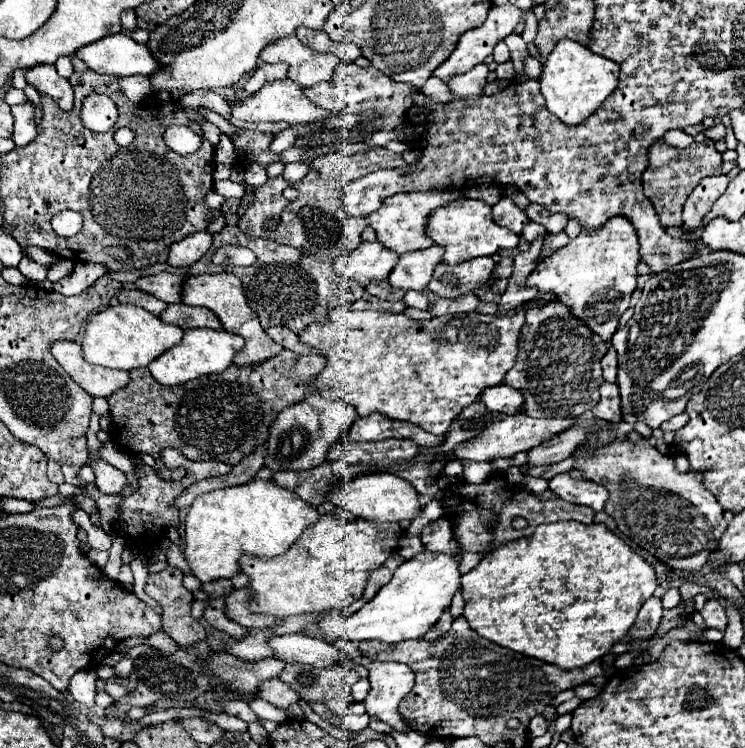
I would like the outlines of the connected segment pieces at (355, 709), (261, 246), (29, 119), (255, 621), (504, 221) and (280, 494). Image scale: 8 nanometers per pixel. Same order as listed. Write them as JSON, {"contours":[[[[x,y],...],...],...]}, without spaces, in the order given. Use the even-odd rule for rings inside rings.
{"contours":[[[[354,702],[350,706],[350,714],[346,716],[336,716],[334,714],[334,726],[338,728],[346,728],[346,730],[352,730],[352,732],[358,732],[362,728],[368,726],[368,714],[366,714],[366,708],[362,702]]],[[[224,226],[218,234],[214,234],[212,250],[206,252],[196,264],[190,266],[190,274],[206,274],[214,270],[212,254],[218,246],[236,244],[236,246],[248,246],[256,252],[258,264],[250,268],[238,268],[234,266],[230,272],[234,272],[242,282],[248,286],[248,306],[260,316],[262,328],[268,326],[288,326],[294,332],[302,332],[312,322],[324,322],[328,312],[340,306],[348,306],[362,298],[366,292],[360,284],[354,280],[344,280],[336,276],[336,270],[332,268],[332,262],[320,262],[314,256],[308,256],[292,246],[276,244],[274,240],[266,238],[250,238],[246,232],[240,232],[238,226]],[[262,274],[262,280],[258,278]]],[[[20,104],[12,106],[12,116],[14,116],[14,134],[12,140],[16,146],[26,146],[38,136],[38,126],[34,120],[34,108],[32,104]]],[[[246,588],[232,590],[226,596],[226,616],[230,620],[242,624],[244,628],[262,628],[262,626],[276,626],[276,624],[280,624],[280,620],[274,618],[274,616],[254,614],[248,608],[248,596],[250,596],[250,590],[246,590]]],[[[502,196],[500,202],[496,206],[492,206],[492,216],[494,216],[496,224],[500,224],[516,234],[522,234],[522,228],[528,224],[524,210],[520,210],[508,196]]],[[[252,480],[240,486],[220,488],[192,502],[184,524],[184,556],[194,576],[202,582],[232,578],[240,572],[240,554],[256,558],[280,556],[318,520],[320,512],[312,504],[302,502],[300,496],[280,488],[272,480]]]]}

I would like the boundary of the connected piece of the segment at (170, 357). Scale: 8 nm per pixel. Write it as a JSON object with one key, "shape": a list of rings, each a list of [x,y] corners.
{"shape":[[[210,328],[186,330],[182,342],[160,354],[156,360],[152,360],[152,364],[148,364],[148,370],[160,384],[176,386],[200,376],[224,372],[242,348],[244,348],[244,338],[240,338],[238,334],[228,334],[226,330],[210,330]]]}

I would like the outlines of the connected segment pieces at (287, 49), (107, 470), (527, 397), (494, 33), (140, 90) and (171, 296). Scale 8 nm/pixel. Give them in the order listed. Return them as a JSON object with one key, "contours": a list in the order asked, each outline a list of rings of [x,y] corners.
{"contours":[[[[296,36],[268,44],[260,52],[260,58],[264,62],[288,62],[288,78],[304,88],[330,80],[340,64],[336,54],[318,54],[302,44]]],[[[90,460],[88,464],[90,464],[90,468],[96,474],[96,482],[94,484],[98,486],[100,492],[104,492],[104,494],[120,494],[120,490],[128,482],[124,472],[116,470],[114,466],[110,466],[110,464],[102,462],[102,460]]],[[[550,300],[544,306],[528,308],[518,348],[520,352],[516,364],[506,372],[504,384],[524,392],[524,408],[520,408],[520,412],[534,418],[576,418],[596,406],[596,402],[600,400],[598,386],[604,382],[600,360],[608,350],[608,342],[600,340],[600,336],[596,336],[582,320],[576,320],[576,316],[572,316],[572,312],[568,312],[568,308],[560,304],[560,300]]],[[[514,4],[492,6],[490,12],[488,12],[488,18],[484,20],[484,24],[482,24],[480,28],[472,28],[472,30],[468,30],[468,32],[464,32],[464,34],[460,36],[458,48],[450,54],[450,58],[448,58],[446,62],[442,62],[442,66],[438,66],[438,68],[434,70],[434,76],[438,76],[440,80],[448,82],[454,74],[464,74],[464,72],[472,70],[476,64],[484,62],[484,58],[486,58],[488,54],[492,54],[494,46],[496,46],[500,40],[504,40],[508,34],[512,34],[514,28],[516,28],[516,24],[518,24],[518,22],[524,22],[524,18],[526,18],[526,12],[524,12],[522,8],[518,8],[518,6],[514,6]]],[[[128,76],[128,78],[122,78],[120,86],[122,86],[124,96],[128,96],[128,100],[132,100],[132,102],[140,102],[142,98],[154,94],[154,88],[152,88],[148,76]]],[[[160,272],[156,276],[144,276],[136,282],[136,286],[160,300],[164,300],[166,304],[174,304],[182,300],[182,288],[184,288],[184,280],[188,276],[182,274],[170,274],[170,272]]]]}

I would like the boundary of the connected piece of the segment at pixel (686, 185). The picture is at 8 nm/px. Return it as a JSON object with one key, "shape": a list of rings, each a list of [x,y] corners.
{"shape":[[[656,140],[648,152],[648,170],[644,172],[644,194],[654,204],[660,224],[664,228],[676,226],[680,228],[682,220],[682,206],[686,202],[686,196],[692,192],[692,188],[704,178],[712,174],[722,174],[722,156],[716,150],[712,140],[706,142],[692,142],[688,148],[674,148],[666,144],[664,140]]]}

